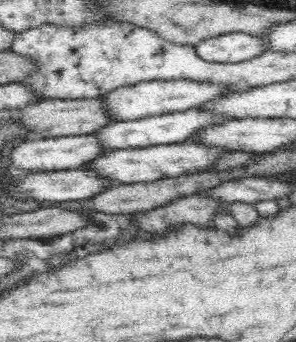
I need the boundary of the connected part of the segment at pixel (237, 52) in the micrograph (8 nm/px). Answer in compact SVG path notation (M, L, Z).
M227 33L195 45L203 60L213 63L241 63L267 52L267 40L246 33Z

